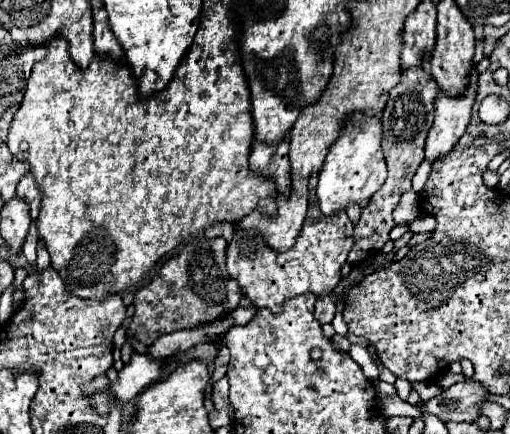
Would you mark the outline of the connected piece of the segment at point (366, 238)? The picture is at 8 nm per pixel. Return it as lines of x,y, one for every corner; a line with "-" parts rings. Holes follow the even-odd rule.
424,67
404,69
400,83
390,91
388,103
382,111
384,155
386,155
386,163
388,163
388,177
386,177
384,185
376,191
376,195
370,199
370,203
364,207
362,217
354,227
354,247
348,255
348,263
352,267
372,261
380,253
382,245
390,239
388,233
394,227
392,211
396,209
402,193
412,187
412,177
414,177
418,165
424,161
424,141
432,127
432,119
434,119
432,103
434,103
436,93
438,93
438,85
-
422,77
428,77
426,83
422,83

